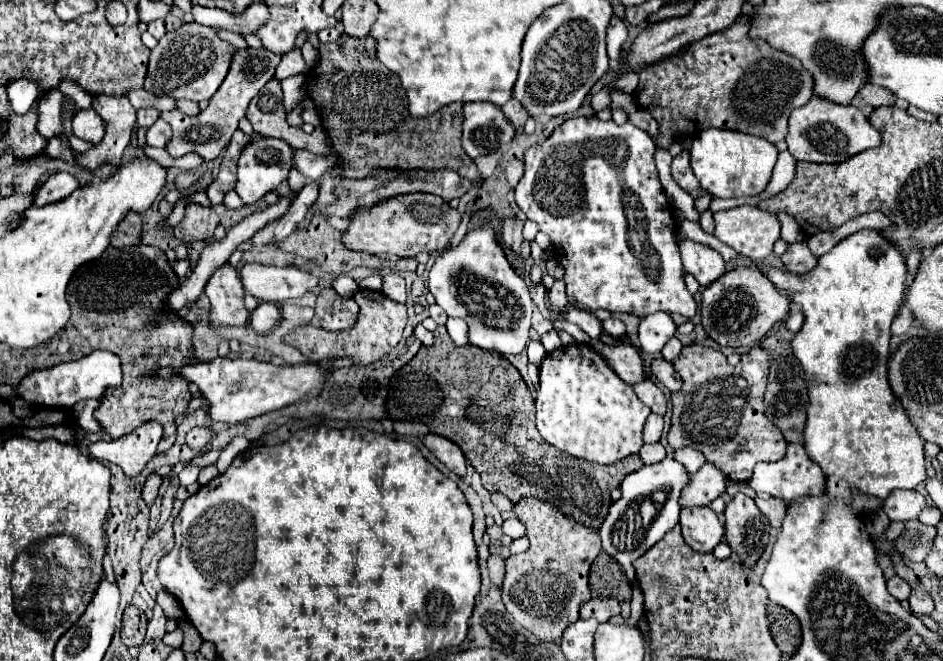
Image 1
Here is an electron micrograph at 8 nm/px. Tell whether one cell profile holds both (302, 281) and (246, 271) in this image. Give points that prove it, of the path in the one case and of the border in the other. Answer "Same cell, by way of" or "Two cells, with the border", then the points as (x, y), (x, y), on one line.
Same cell, by way of (291, 276)

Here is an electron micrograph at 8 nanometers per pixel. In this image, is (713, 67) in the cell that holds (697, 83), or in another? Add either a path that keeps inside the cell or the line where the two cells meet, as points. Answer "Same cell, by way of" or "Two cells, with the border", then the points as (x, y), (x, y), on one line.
Same cell, by way of (705, 76)

